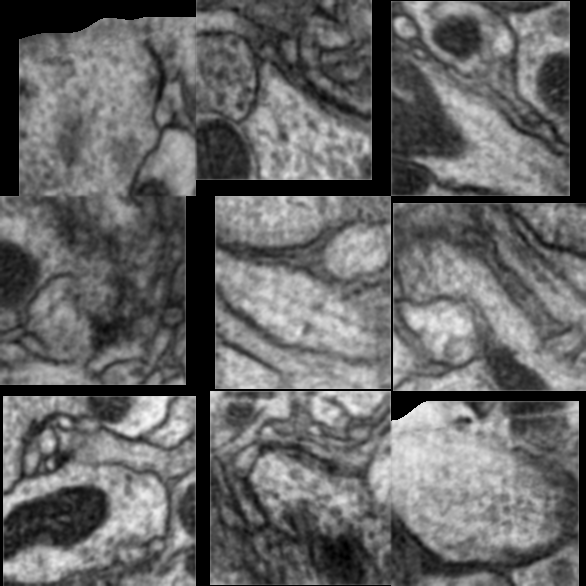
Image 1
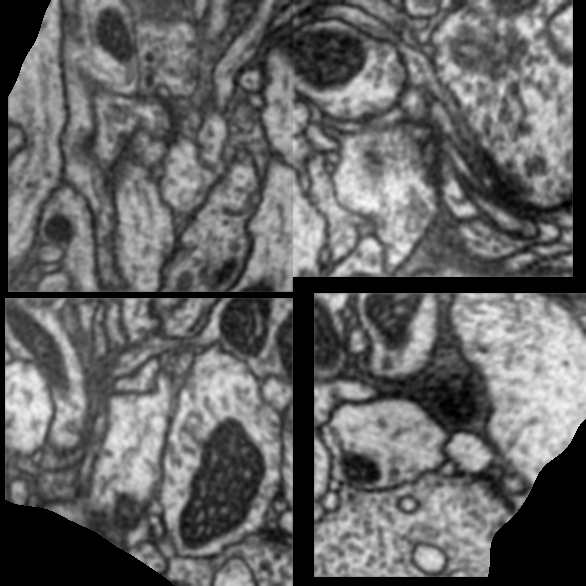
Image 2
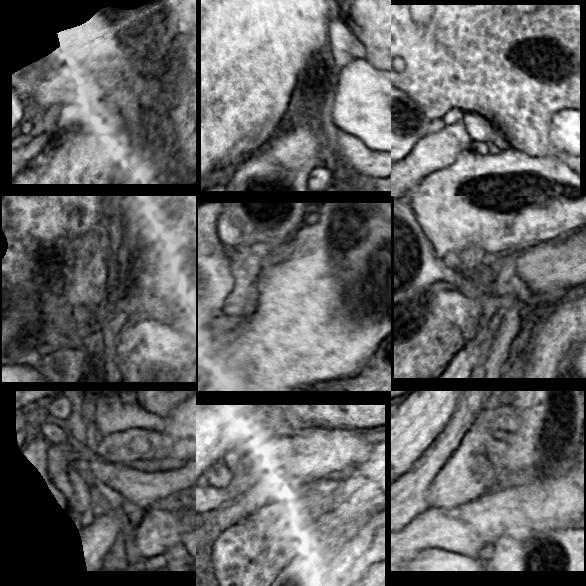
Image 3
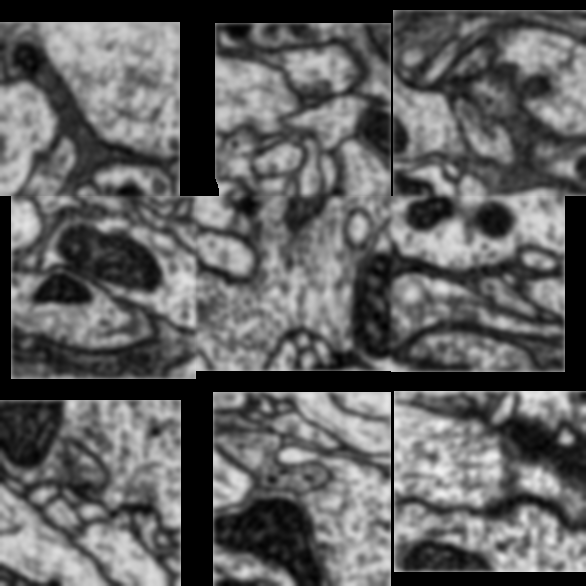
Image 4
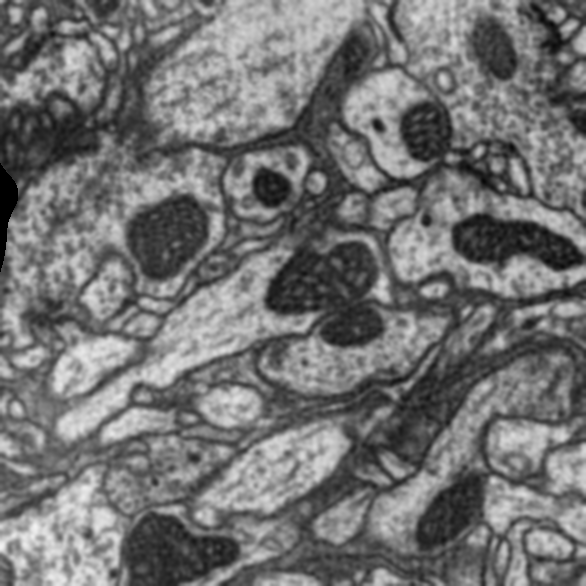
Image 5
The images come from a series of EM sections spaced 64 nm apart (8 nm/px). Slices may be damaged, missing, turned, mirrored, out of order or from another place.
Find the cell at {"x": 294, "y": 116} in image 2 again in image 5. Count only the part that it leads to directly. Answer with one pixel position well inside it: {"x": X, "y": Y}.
{"x": 141, "y": 326}

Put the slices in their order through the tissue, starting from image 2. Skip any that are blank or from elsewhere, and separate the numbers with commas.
2, 3, 1, 5, 4

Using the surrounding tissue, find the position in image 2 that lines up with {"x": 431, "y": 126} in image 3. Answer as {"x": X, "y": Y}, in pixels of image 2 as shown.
{"x": 334, "y": 476}

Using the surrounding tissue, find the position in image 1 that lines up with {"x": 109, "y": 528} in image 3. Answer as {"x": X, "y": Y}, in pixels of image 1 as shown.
{"x": 357, "y": 16}

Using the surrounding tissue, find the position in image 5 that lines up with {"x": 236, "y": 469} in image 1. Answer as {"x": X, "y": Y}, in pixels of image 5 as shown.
{"x": 114, "y": 60}

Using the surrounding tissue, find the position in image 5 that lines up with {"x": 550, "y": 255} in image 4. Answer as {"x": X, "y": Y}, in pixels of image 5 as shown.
{"x": 425, "y": 273}

